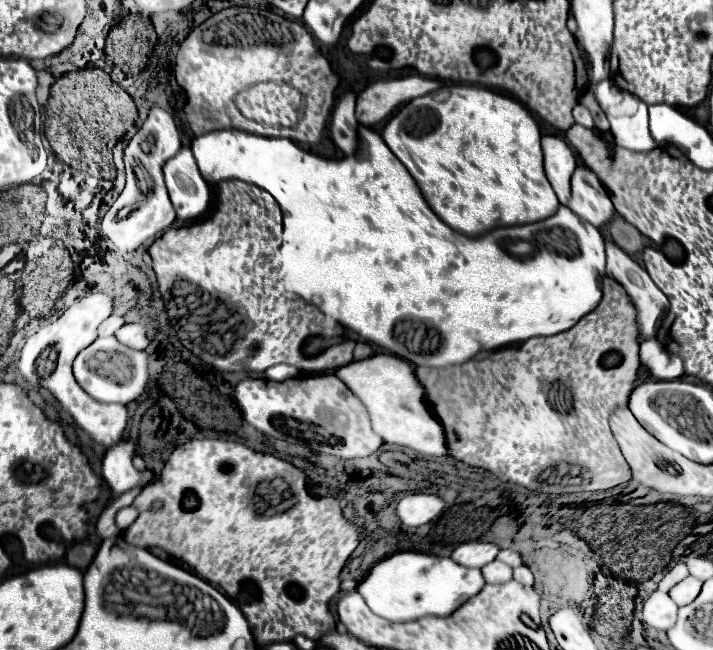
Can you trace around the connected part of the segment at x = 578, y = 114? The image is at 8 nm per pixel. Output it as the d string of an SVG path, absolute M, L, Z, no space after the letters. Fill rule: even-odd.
M578 104L578 106L574 108L574 118L576 118L578 124L582 124L582 126L586 126L586 128L594 128L594 122L592 122L592 116L590 116L590 110L588 110L586 106Z

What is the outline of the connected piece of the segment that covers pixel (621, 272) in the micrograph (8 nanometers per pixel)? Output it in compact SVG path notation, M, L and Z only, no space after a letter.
M606 238L604 244L606 244L606 272L608 272L608 276L616 278L616 280L624 286L624 290L626 290L628 296L630 296L630 300L634 302L640 338L642 338L642 340L654 338L656 332L658 332L658 326L660 326L660 322L662 322L662 318L664 318L664 314L666 314L668 308L670 308L670 302L668 302L666 294L652 282L652 278L648 276L648 272L646 272L642 266L638 266L626 252L622 252L612 240Z

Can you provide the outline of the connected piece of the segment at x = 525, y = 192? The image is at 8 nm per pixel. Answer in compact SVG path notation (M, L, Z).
M454 84L404 104L384 126L382 138L408 168L432 212L460 234L480 236L498 226L532 224L558 210L558 198L542 168L538 124L514 98L476 86Z

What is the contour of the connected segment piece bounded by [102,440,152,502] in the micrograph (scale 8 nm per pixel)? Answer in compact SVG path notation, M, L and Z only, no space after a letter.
M122 440L116 448L110 448L110 452L106 452L104 456L102 476L110 486L110 502L114 502L118 496L134 488L150 484L152 480L152 472L140 472L134 468L132 456L134 456L134 444L130 440L128 442Z

